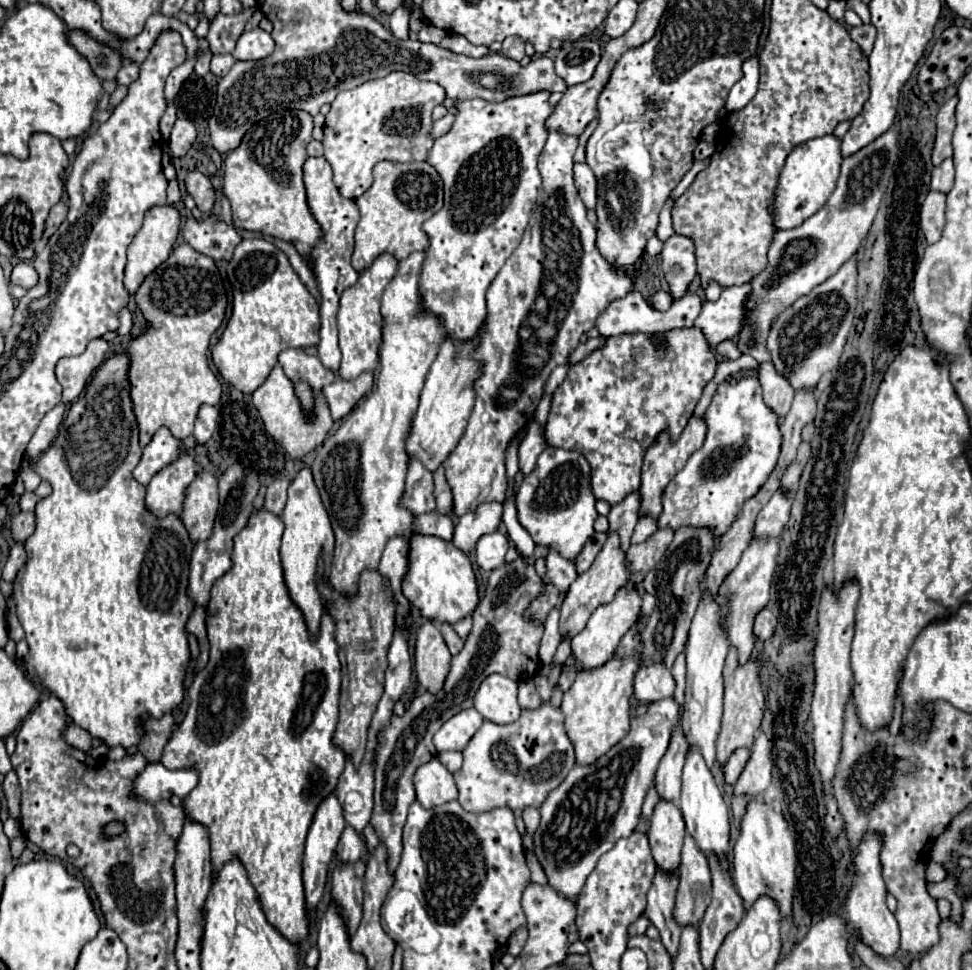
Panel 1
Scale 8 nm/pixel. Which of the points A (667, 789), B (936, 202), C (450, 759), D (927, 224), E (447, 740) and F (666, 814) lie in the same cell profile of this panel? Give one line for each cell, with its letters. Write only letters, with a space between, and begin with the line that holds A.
A
B D
C
E
F

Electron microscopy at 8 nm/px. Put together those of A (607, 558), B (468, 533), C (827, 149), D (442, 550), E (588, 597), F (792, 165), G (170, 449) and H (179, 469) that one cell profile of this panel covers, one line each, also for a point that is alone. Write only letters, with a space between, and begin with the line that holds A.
A E
B
C F
D
G
H

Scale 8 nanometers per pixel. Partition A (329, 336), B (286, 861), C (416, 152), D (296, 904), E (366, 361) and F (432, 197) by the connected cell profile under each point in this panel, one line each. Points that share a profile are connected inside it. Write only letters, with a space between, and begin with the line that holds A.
A
B D
C
E
F

